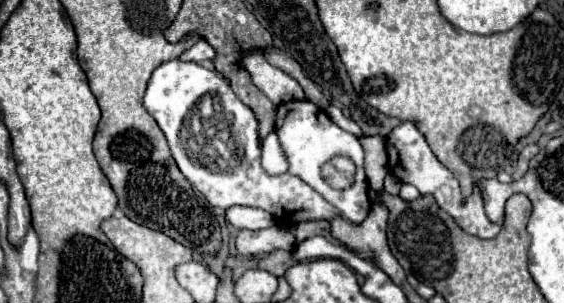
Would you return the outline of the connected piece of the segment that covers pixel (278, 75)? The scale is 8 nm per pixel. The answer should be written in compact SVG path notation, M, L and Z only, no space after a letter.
M256 51L248 53L242 59L242 65L252 73L254 85L260 91L264 91L274 105L282 105L286 101L296 101L296 99L305 98L299 83L296 83L294 79L290 79L280 69L268 65L268 61L264 59L262 53L256 53Z

